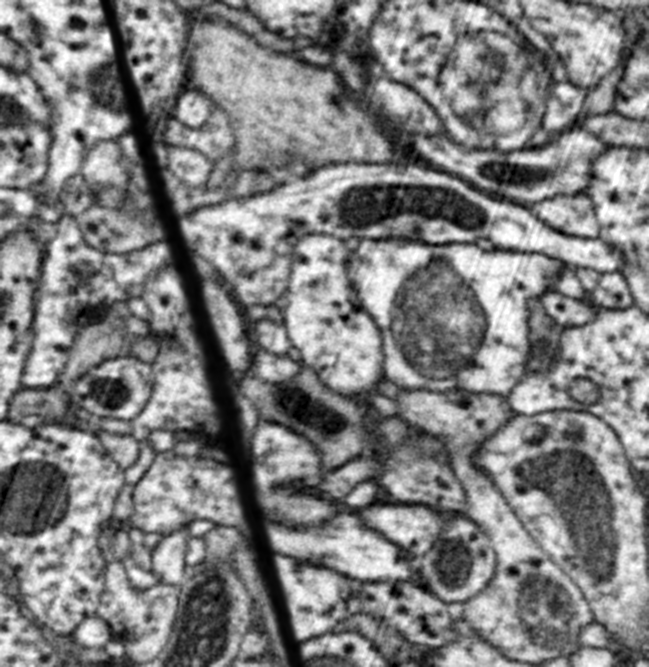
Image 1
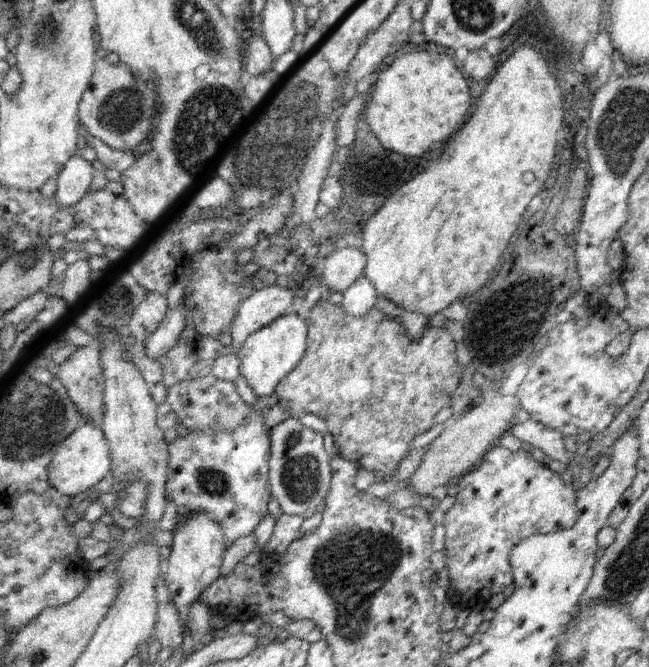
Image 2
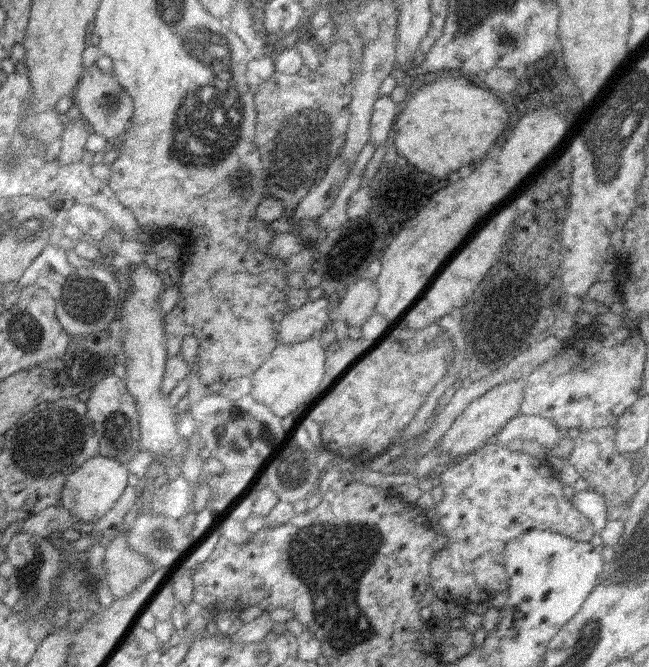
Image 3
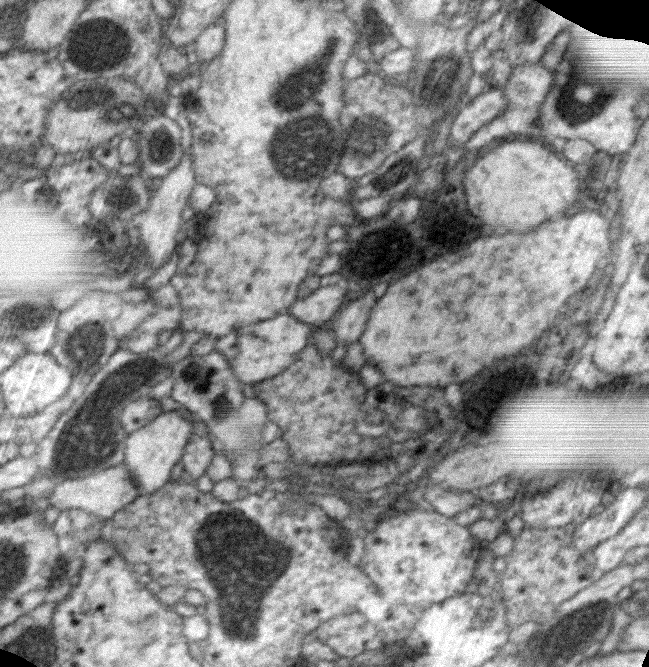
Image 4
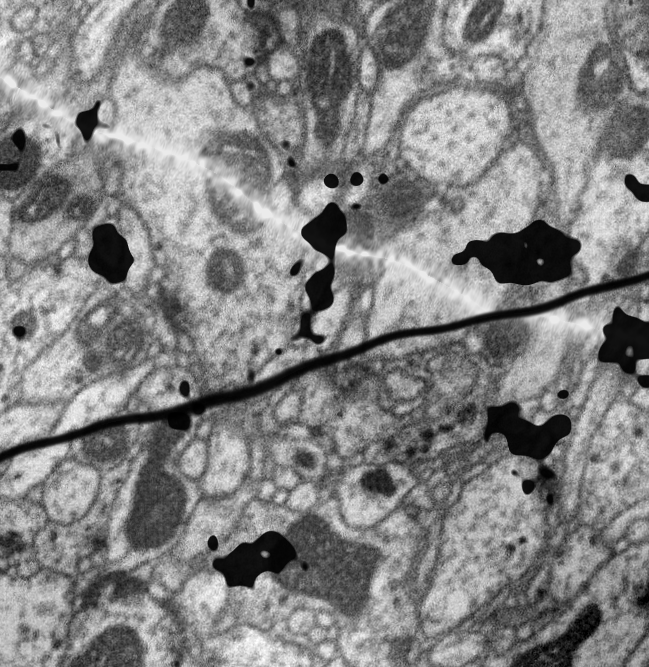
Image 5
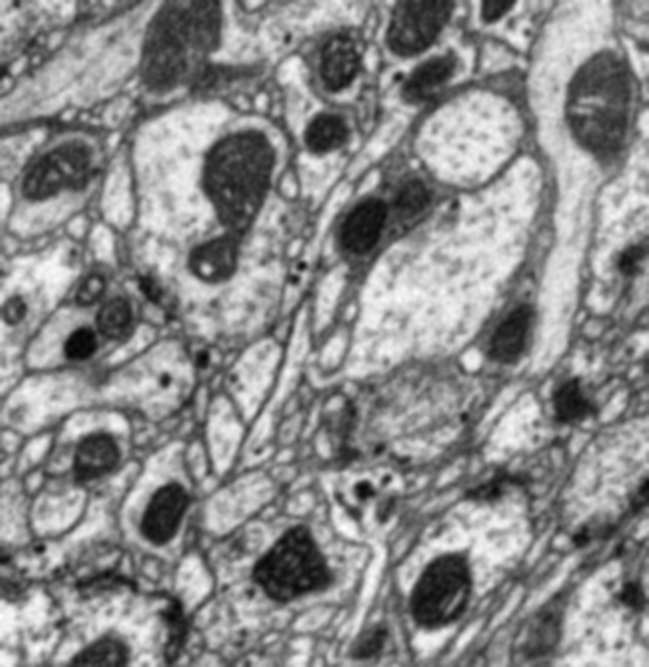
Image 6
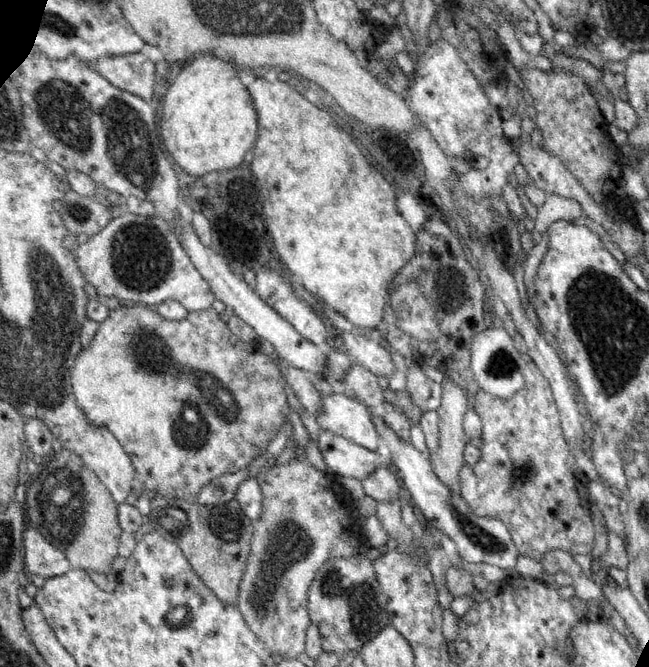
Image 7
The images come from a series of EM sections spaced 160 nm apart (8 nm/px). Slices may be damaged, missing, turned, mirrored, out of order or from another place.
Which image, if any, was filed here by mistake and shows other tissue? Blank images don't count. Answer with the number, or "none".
1

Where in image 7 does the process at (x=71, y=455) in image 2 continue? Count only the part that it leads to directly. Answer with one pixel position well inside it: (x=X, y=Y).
(x=389, y=656)

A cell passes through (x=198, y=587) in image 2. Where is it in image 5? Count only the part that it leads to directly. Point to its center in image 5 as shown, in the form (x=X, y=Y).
(x=228, y=451)

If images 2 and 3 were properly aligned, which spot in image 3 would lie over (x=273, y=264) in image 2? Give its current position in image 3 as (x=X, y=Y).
(x=296, y=284)

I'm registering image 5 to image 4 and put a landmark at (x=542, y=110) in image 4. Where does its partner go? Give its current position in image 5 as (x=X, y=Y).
(x=435, y=48)

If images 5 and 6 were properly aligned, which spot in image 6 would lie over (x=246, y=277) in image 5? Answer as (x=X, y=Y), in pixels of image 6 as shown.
(x=235, y=258)

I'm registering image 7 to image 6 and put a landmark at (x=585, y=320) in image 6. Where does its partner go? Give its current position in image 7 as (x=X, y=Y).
(x=412, y=88)

